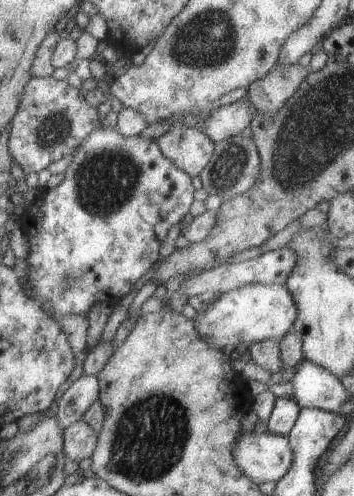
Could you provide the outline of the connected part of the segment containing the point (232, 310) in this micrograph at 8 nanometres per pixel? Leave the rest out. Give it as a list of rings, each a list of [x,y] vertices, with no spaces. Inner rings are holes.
[[[254,283],[219,295],[205,311],[197,311],[193,322],[196,334],[205,343],[229,353],[240,342],[249,346],[268,339],[280,340],[291,331],[297,316],[294,299],[284,285]]]

